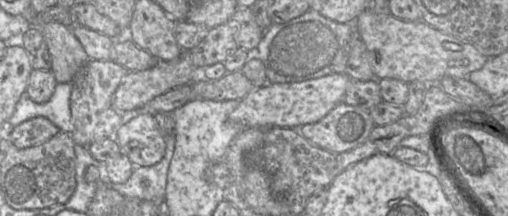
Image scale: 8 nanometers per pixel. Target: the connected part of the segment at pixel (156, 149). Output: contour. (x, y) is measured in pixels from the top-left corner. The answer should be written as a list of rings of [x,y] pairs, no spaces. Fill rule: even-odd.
[[[141,113],[124,122],[114,135],[121,153],[137,167],[149,167],[162,160],[166,151],[166,139],[157,127],[154,114]]]

